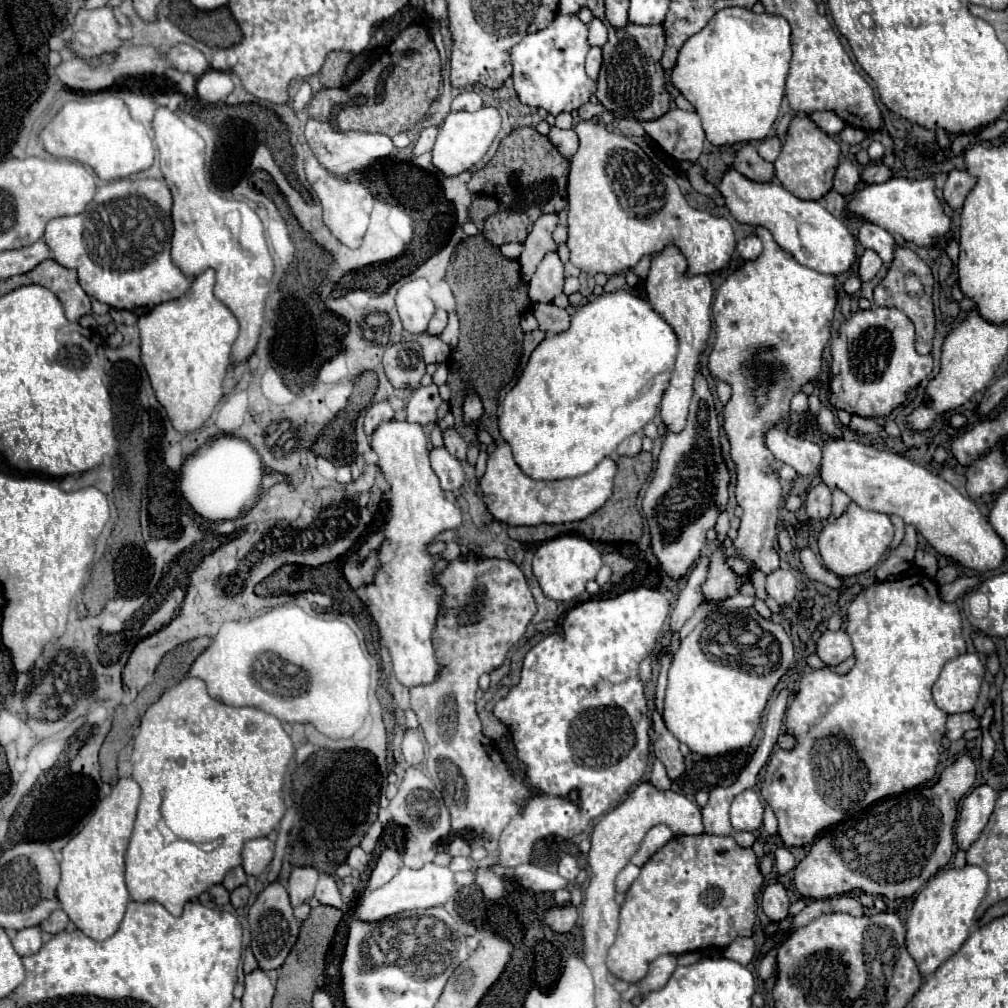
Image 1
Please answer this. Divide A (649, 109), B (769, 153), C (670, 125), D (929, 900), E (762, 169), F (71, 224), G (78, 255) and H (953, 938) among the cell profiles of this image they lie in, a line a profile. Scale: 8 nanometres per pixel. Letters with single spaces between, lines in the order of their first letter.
A
B
C
D H
E
F G

